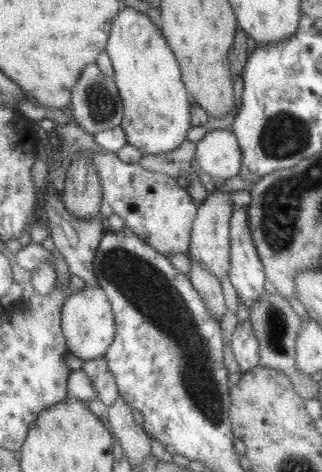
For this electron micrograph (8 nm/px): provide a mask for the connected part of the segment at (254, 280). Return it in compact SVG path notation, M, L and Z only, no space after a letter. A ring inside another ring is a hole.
M246 208L232 211L229 220L230 249L228 278L239 300L250 306L264 292L264 270L247 227Z

